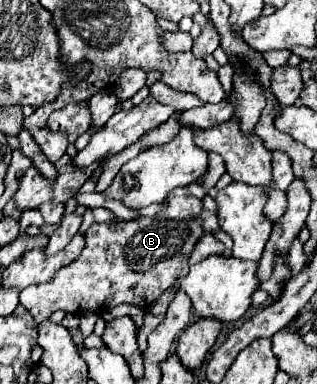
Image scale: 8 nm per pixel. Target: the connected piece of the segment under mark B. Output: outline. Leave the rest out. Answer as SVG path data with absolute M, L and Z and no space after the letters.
M183 187L167 197L167 209L157 217L139 217L135 221L119 219L119 223L113 223L113 229L111 223L93 223L85 233L81 255L57 271L49 283L23 289L19 295L21 305L33 315L37 325L47 321L57 309L65 313L85 313L111 309L121 303L135 305L143 311L141 347L147 347L147 335L163 323L163 317L155 317L149 309L153 301L173 285L173 281L187 275L189 255L203 235L201 225L195 221L201 209L201 199L193 197L187 187Z

